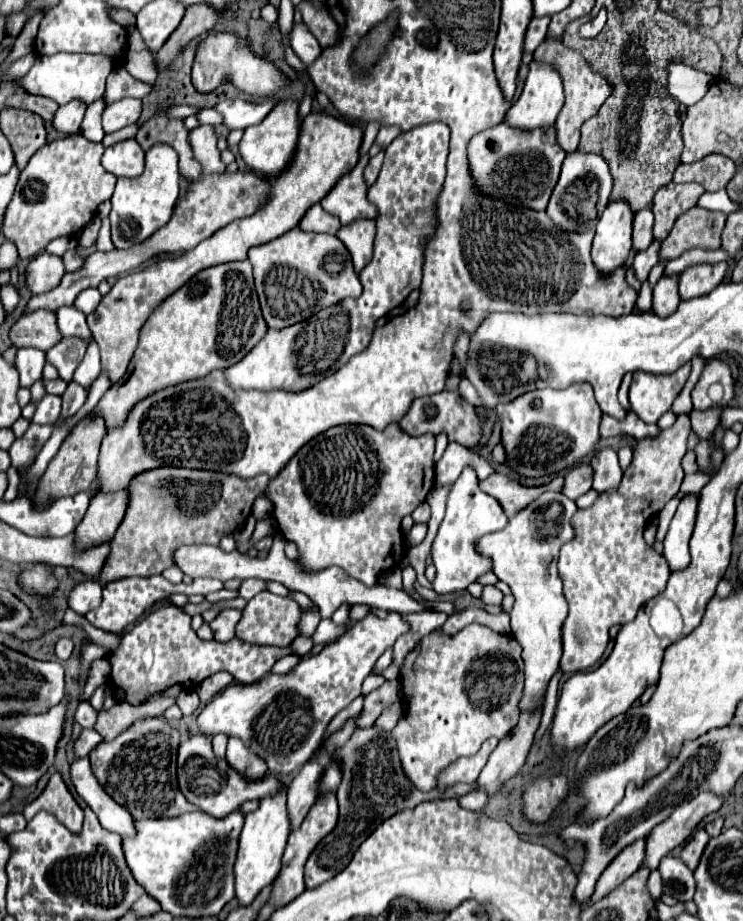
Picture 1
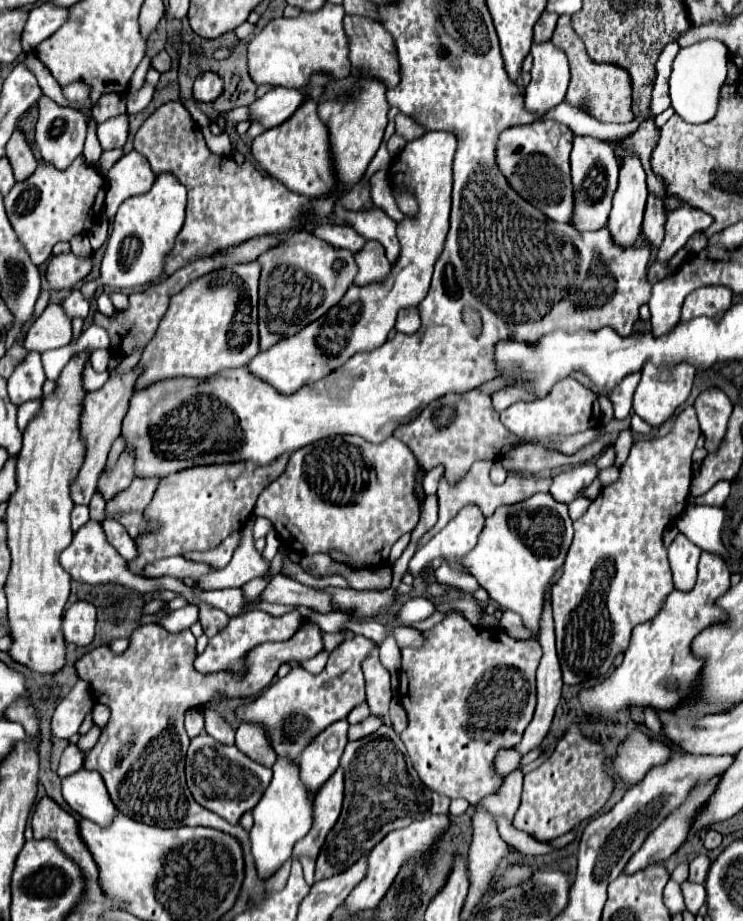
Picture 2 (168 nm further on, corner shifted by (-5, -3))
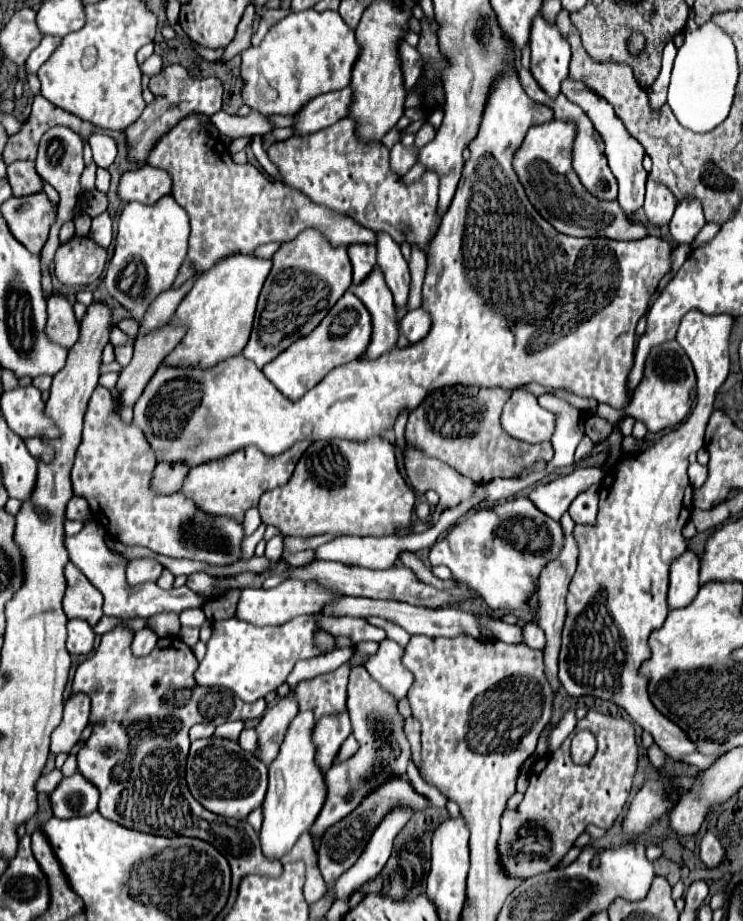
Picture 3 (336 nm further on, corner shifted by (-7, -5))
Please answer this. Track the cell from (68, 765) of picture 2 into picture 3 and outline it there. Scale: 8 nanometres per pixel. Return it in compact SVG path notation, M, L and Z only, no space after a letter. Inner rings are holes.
M55 768L53 772L43 774L43 776L39 778L39 782L37 782L37 792L51 794L51 792L59 786L59 782L61 782L61 780L63 780L63 772L61 772L59 768Z

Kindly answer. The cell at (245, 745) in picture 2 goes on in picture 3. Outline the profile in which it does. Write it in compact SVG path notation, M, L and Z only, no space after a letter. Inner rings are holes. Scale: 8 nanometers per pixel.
M285 696L275 706L267 708L263 718L255 726L255 732L257 732L257 752L255 754L267 766L279 754L279 746L283 744L285 732L297 712L299 712L297 702L293 702L293 698L289 698L289 696Z

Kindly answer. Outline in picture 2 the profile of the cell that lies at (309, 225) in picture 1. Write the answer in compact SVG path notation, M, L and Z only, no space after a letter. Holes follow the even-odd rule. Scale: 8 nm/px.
M323 224L315 230L315 236L325 240L327 244L335 246L335 248L345 248L351 250L353 254L357 254L363 246L365 246L365 238L359 236L353 228L349 226L331 226L331 224Z

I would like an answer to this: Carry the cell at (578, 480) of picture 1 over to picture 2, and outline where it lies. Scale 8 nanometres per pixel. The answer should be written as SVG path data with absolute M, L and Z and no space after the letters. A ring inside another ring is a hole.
M585 462L573 470L567 470L567 472L553 476L549 494L555 500L559 500L561 504L569 504L597 478L597 474L599 474L599 470L597 470L595 462Z

